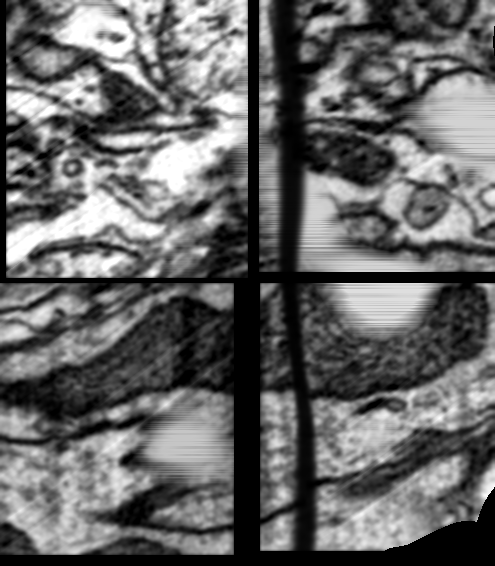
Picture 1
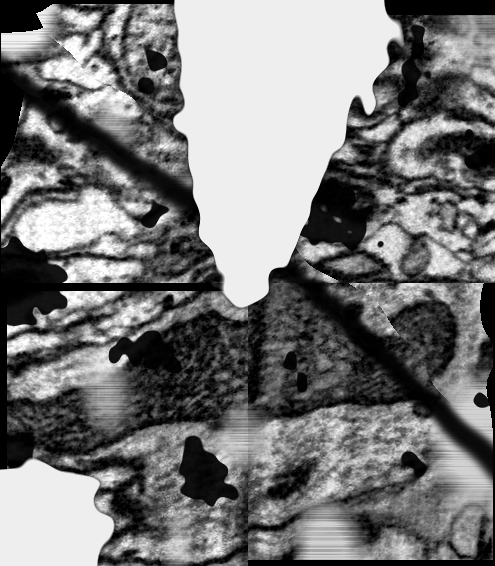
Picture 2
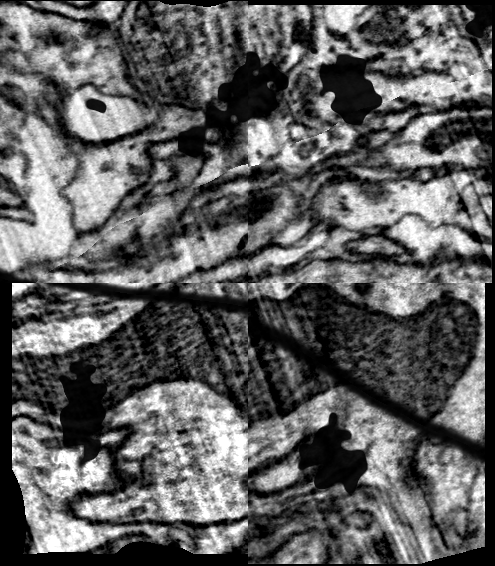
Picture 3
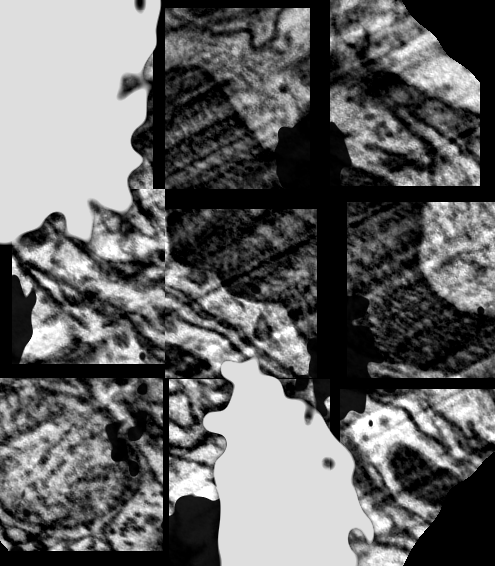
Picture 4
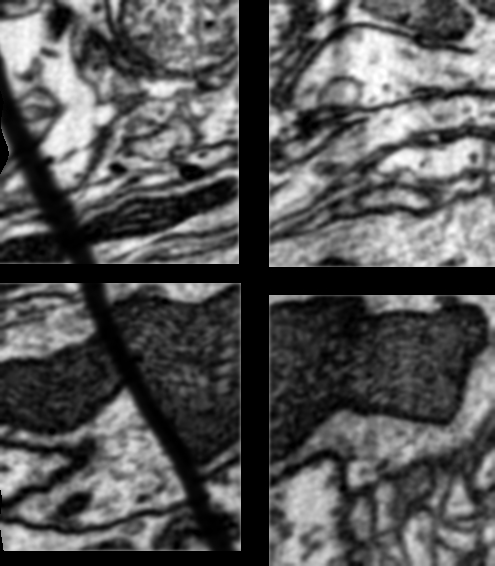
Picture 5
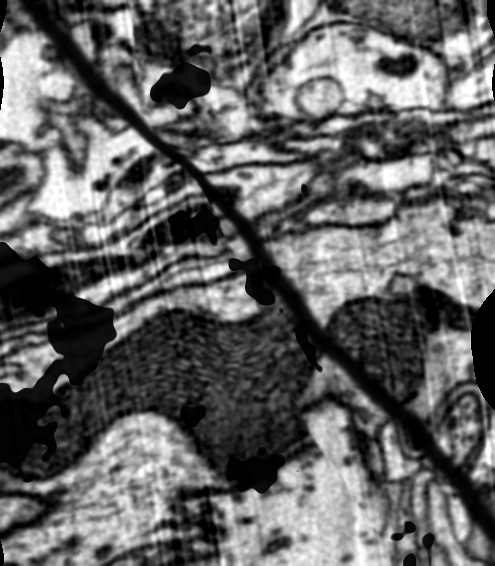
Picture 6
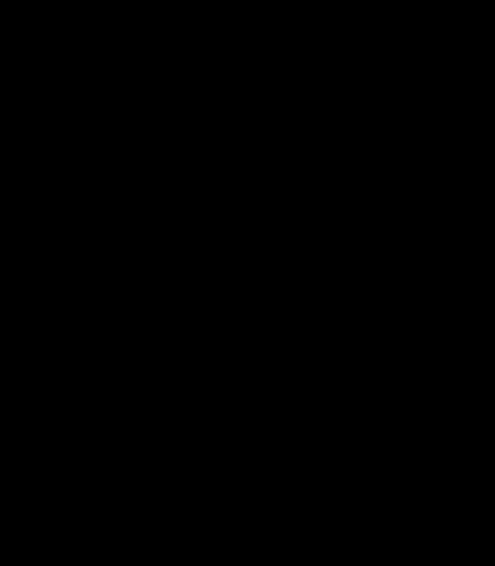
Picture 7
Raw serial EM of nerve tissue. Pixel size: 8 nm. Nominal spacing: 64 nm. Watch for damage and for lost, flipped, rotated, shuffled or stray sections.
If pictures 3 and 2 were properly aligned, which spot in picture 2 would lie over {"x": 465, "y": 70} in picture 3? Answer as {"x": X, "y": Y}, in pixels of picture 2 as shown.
{"x": 482, "y": 68}

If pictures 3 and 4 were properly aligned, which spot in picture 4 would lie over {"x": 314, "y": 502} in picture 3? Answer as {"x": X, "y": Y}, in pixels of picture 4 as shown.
{"x": 370, "y": 82}

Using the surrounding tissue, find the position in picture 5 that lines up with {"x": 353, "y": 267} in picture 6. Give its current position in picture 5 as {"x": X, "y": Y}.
{"x": 400, "y": 248}

